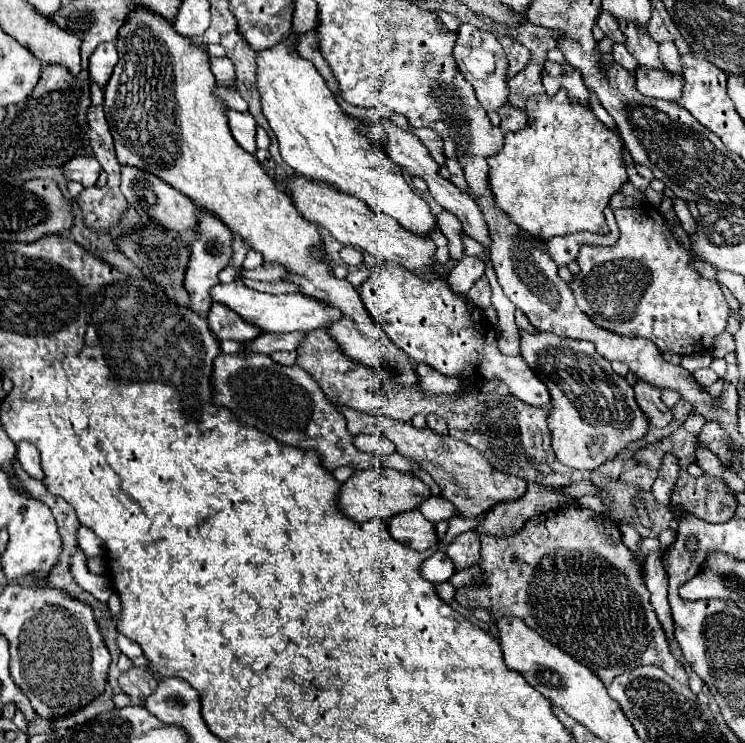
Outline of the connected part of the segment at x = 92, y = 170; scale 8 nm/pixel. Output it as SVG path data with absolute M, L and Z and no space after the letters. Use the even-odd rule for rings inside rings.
M80 155L64 165L64 175L68 181L80 181L84 187L92 187L100 175L100 163L94 157Z

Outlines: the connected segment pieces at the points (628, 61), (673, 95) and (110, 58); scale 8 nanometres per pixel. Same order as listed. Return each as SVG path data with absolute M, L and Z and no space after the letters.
M614 45L612 55L614 55L614 61L616 61L616 63L620 63L624 69L628 69L628 71L632 71L632 73L640 67L638 61L628 53L628 49L626 49L624 45Z
M640 67L636 73L636 89L646 97L676 101L680 99L684 77L678 73L668 73L660 69L644 69Z
M100 43L94 49L94 53L90 55L90 77L100 87L104 87L108 83L116 63L118 63L118 55L116 55L114 43Z

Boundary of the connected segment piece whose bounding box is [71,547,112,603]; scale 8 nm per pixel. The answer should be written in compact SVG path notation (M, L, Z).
M80 547L71 556L71 562L71 572L75 582L99 601L107 603L112 594L112 587L102 575L93 574L87 569L86 557Z

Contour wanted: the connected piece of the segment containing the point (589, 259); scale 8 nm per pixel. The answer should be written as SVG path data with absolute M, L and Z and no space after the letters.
M652 205L646 207L630 207L614 211L620 239L612 247L594 247L582 245L578 255L580 275L574 275L570 287L576 297L576 305L600 327L616 331L620 335L630 337L646 337L660 351L676 353L676 355L692 355L706 353L714 337L726 329L728 323L728 303L722 295L722 289L716 281L708 281L700 277L690 261L690 253L678 243L674 233L668 229L666 219Z

